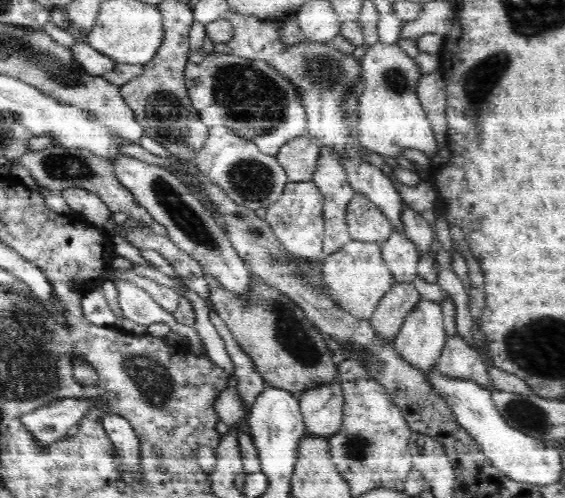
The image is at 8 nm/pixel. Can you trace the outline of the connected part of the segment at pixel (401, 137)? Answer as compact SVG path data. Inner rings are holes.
M380 41L369 47L360 61L365 80L357 109L360 144L382 157L396 159L406 148L414 148L433 160L439 154L438 143L416 92L422 76L418 63L398 43Z

